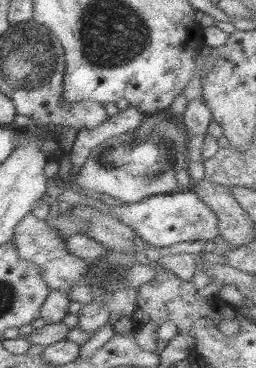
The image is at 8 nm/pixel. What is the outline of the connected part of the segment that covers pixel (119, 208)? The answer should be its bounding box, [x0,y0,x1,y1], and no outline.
[110,189,219,249]

